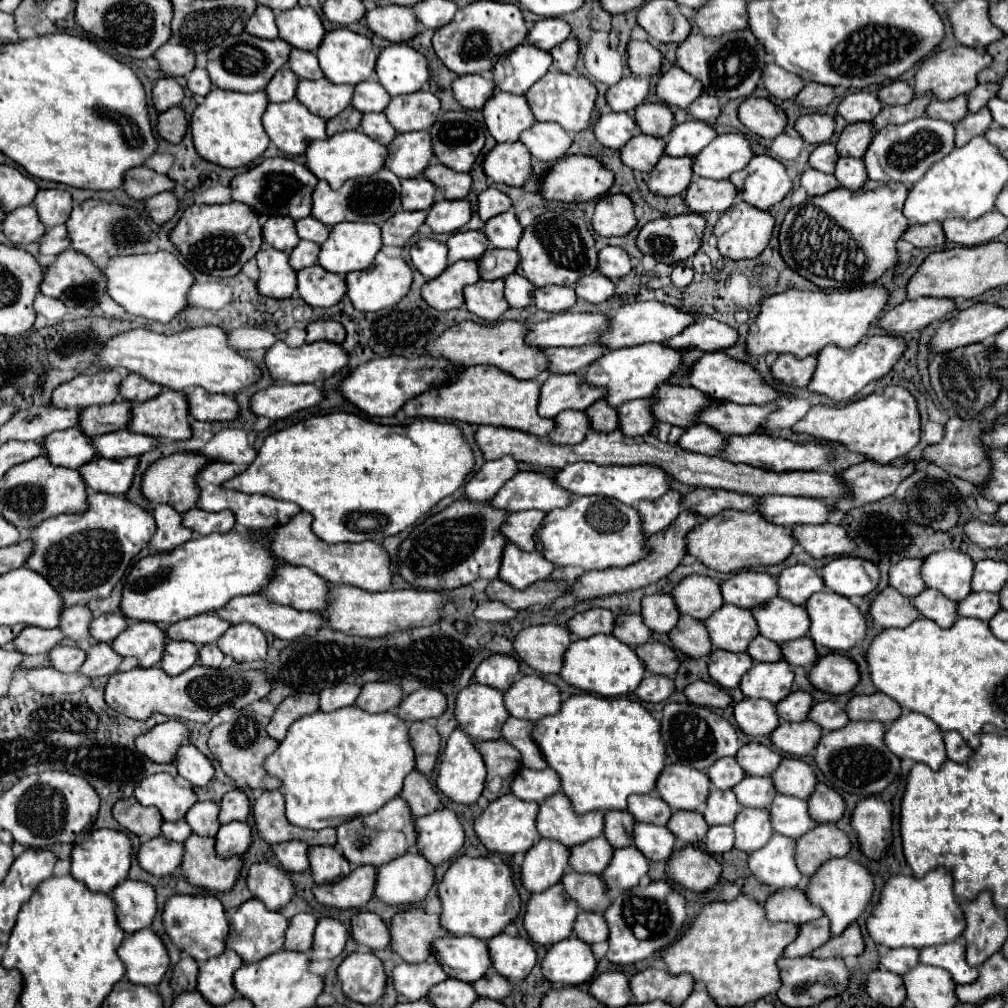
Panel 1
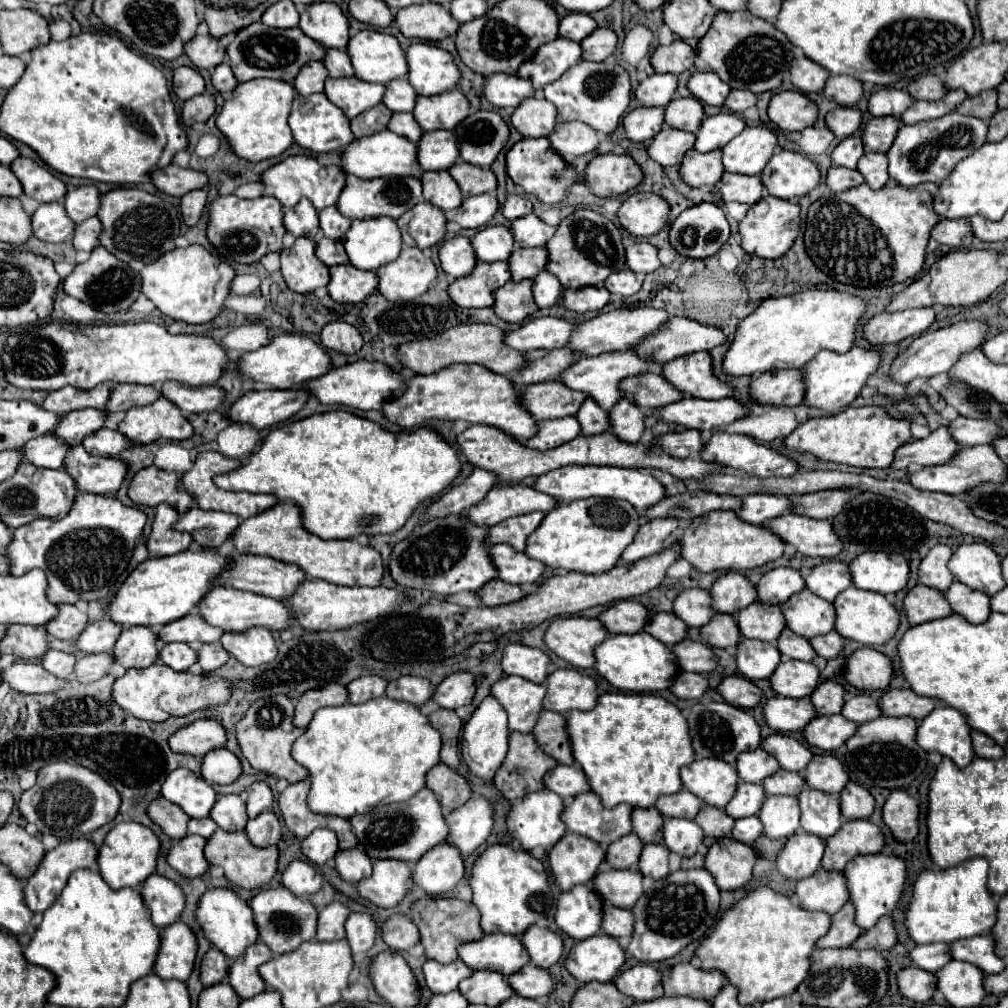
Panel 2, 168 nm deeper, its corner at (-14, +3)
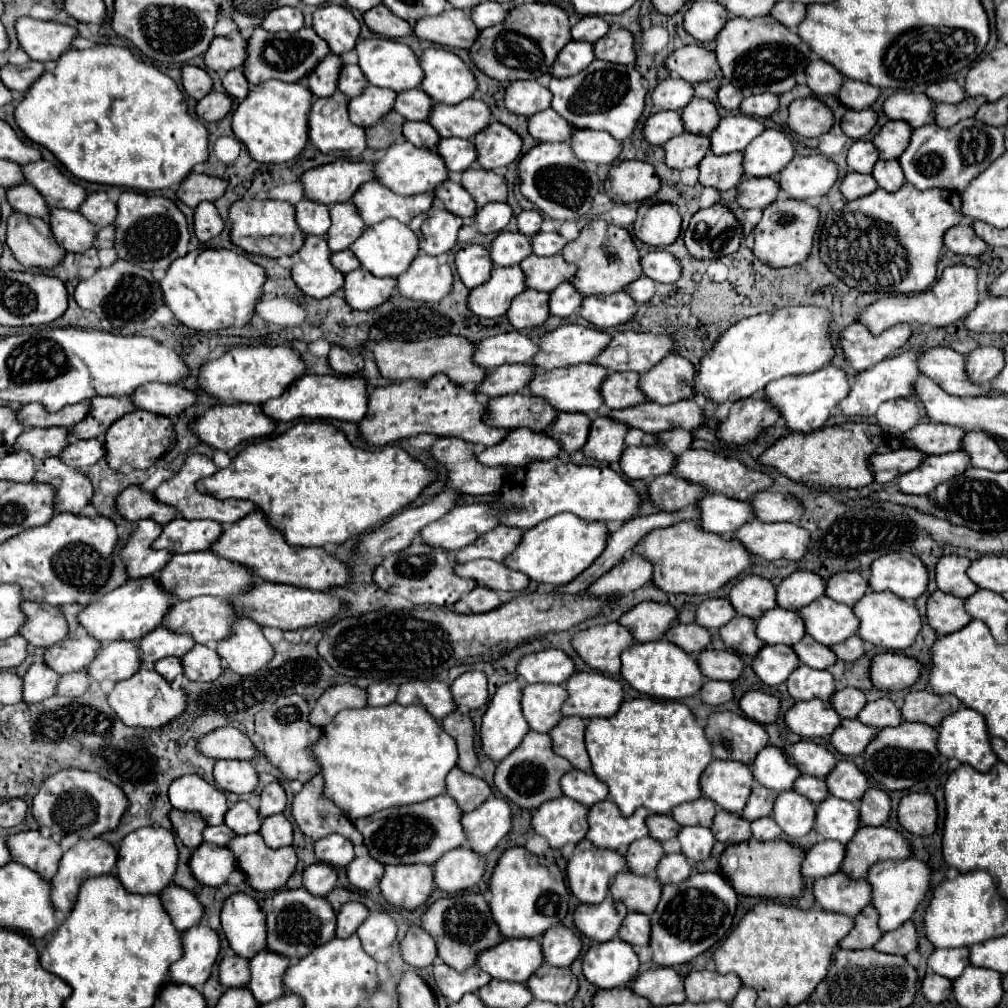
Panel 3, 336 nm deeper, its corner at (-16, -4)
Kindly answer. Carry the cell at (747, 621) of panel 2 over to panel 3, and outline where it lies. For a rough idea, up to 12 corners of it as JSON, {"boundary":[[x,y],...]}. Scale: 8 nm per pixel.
{"boundary":[[774,607],[756,621],[766,645],[792,645],[804,637],[796,611]]}

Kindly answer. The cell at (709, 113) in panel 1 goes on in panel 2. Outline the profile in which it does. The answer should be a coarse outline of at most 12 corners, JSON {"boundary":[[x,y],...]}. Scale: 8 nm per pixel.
{"boundary":[[732,90],[724,108],[742,114],[756,106],[756,94]]}

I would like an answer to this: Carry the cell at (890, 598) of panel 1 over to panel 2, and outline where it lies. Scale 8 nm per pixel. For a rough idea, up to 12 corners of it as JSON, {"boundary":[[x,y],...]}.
{"boundary":[[930,586],[912,588],[904,610],[912,626],[946,618],[952,608]]}

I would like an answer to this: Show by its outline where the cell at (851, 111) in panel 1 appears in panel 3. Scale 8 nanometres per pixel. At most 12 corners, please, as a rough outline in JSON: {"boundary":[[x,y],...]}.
{"boundary":[[898,91],[886,97],[888,119],[912,127],[932,123],[934,103],[924,93]]}

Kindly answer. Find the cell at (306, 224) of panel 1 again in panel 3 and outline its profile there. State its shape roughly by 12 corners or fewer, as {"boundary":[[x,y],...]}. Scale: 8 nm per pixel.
{"boundary":[[330,207],[330,251],[348,249],[366,229],[356,207]]}

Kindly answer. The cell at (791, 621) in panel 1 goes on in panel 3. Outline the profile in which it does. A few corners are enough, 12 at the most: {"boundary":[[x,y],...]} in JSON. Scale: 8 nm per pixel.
{"boundary":[[820,597],[800,609],[806,635],[834,645],[858,629],[848,605]]}

